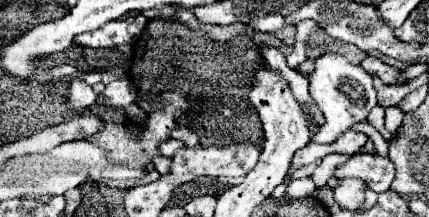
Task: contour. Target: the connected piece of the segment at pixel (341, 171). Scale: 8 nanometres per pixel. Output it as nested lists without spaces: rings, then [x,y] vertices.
[[[355,153],[345,165],[335,171],[337,177],[359,177],[375,193],[387,191],[395,177],[395,165],[389,157]]]

